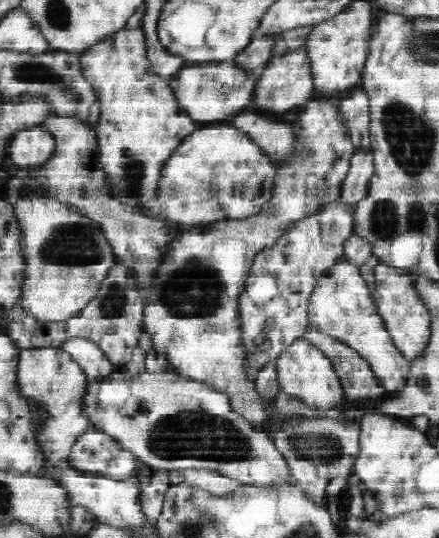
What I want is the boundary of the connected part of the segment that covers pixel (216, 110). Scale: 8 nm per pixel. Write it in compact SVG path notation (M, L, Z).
M233 60L192 63L179 71L171 81L171 88L179 103L189 111L189 116L199 123L210 124L225 121L239 109L252 105L261 81L261 70L243 68Z

